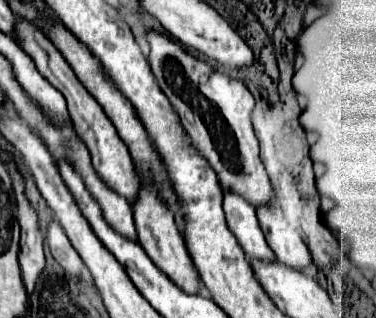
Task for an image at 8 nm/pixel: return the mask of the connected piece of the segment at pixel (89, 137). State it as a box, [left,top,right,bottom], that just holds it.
[17,18,139,202]

